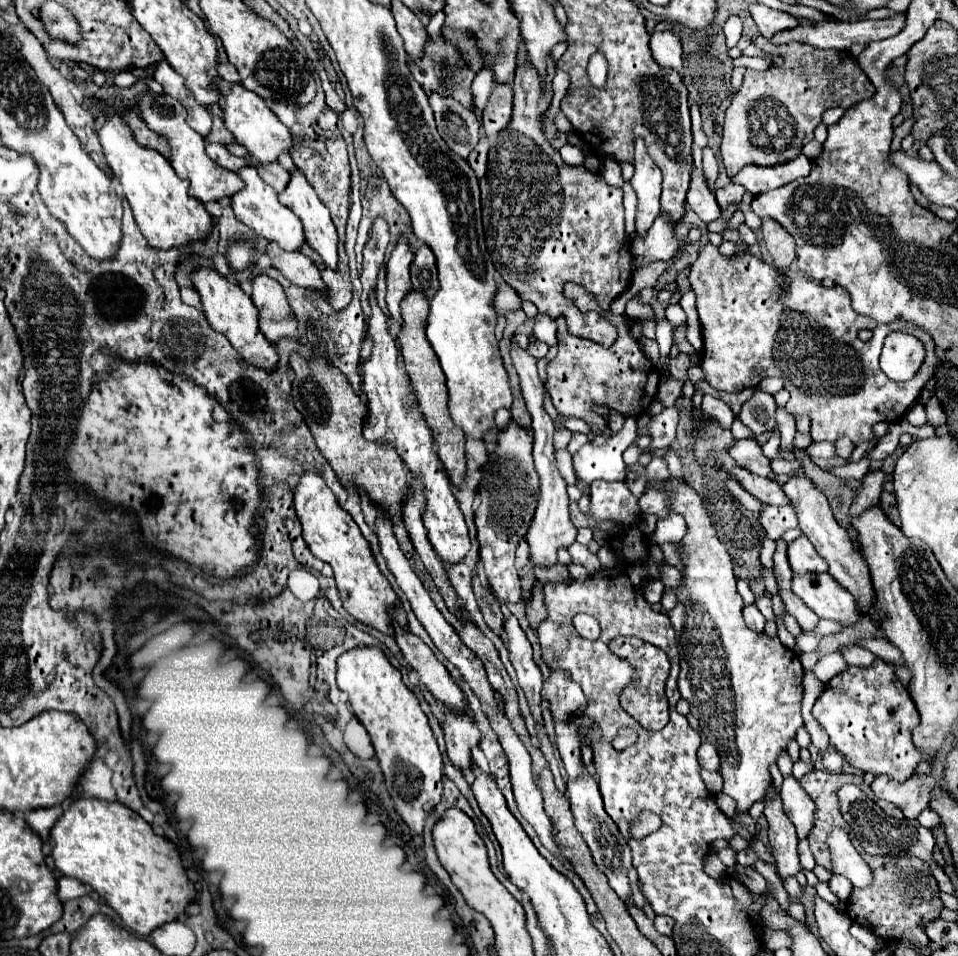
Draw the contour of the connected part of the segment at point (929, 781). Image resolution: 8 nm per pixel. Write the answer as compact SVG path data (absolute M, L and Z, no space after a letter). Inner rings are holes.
M885 774L877 776L871 784L877 798L899 806L905 818L909 820L917 818L929 806L929 796L933 786L935 786L933 776L921 776L921 778L913 776L907 782L895 782Z

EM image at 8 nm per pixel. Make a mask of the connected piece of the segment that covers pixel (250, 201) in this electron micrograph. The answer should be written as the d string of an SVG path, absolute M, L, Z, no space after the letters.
M245 166L245 168L237 170L237 176L245 182L243 190L231 196L231 208L233 208L235 216L237 216L237 220L241 220L243 224L247 224L249 228L253 228L263 238L277 242L283 250L289 250L289 252L299 250L299 246L305 240L301 220L289 208L285 208L283 204L279 204L277 192L259 178L259 174L257 174L257 170L253 166Z

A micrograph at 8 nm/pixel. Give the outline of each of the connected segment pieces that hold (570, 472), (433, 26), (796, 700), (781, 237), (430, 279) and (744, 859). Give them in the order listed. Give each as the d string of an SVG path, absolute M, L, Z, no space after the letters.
M557 450L555 456L557 456L557 466L559 466L559 472L561 472L563 480L565 480L567 484L575 484L577 476L575 476L575 470L573 470L571 454L569 454L567 450Z
M443 12L435 14L429 24L427 24L427 32L429 32L429 38L431 40L439 40L441 38L441 26L443 26Z
M667 480L663 482L665 494L647 488L645 494L639 498L639 508L645 514L665 516L667 504L671 510L681 514L687 522L687 534L679 542L679 550L689 552L689 558L685 560L687 568L683 572L685 576L685 588L679 594L679 602L673 610L669 610L671 624L677 632L677 646L681 654L681 674L679 674L679 692L681 696L691 704L691 714L699 718L699 726L703 728L703 734L707 736L707 742L711 742L721 756L721 776L725 782L723 792L737 800L737 812L747 812L757 800L763 800L767 794L767 788L771 786L771 772L769 766L777 762L781 752L787 748L789 740L795 738L795 732L803 726L801 720L801 680L803 680L803 668L799 662L799 656L785 648L779 638L771 638L765 632L753 632L743 622L743 602L741 596L735 590L735 574L733 574L733 560L725 546L719 542L717 532L707 516L707 510L701 504L699 494L687 486L683 480Z
M763 218L761 230L763 230L767 250L771 252L773 260L775 260L775 266L781 272L785 272L789 268L789 264L793 262L793 258L795 258L795 240L793 240L793 236L787 234L787 230L777 220L771 220L771 218Z
M419 246L415 252L415 260L411 262L411 284L415 290L431 298L439 284L437 284L437 268L435 268L435 256L429 246Z
M753 848L737 852L737 864L741 864L741 866L753 866L755 862L759 862L759 856L757 856L757 852Z

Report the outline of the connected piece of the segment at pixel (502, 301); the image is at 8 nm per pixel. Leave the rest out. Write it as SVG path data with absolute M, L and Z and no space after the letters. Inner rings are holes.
M501 282L497 288L497 296L495 296L495 308L499 314L503 314L507 310L517 310L517 308L521 308L521 296L515 294L515 290L511 290L511 286Z

